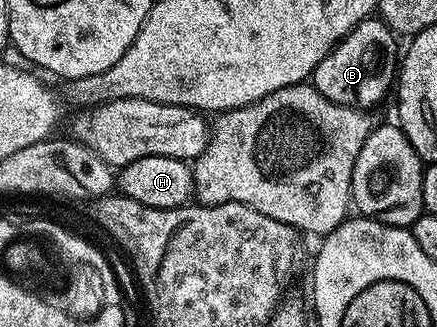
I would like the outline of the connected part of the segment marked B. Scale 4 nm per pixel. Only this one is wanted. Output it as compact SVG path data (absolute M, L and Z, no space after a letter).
M379 17L364 19L333 48L331 54L327 54L316 65L316 71L310 79L311 85L322 96L343 106L371 106L387 88L389 91L395 77L398 64L396 41L397 35Z

